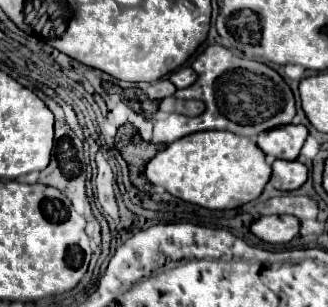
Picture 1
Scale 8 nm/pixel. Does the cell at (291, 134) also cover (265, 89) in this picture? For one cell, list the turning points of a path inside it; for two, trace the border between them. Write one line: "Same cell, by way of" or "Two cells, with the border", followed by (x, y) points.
Two cells, with the border (255, 139), (265, 131), (270, 131), (275, 127), (280, 127), (281, 125), (288, 125), (289, 123), (292, 123)

